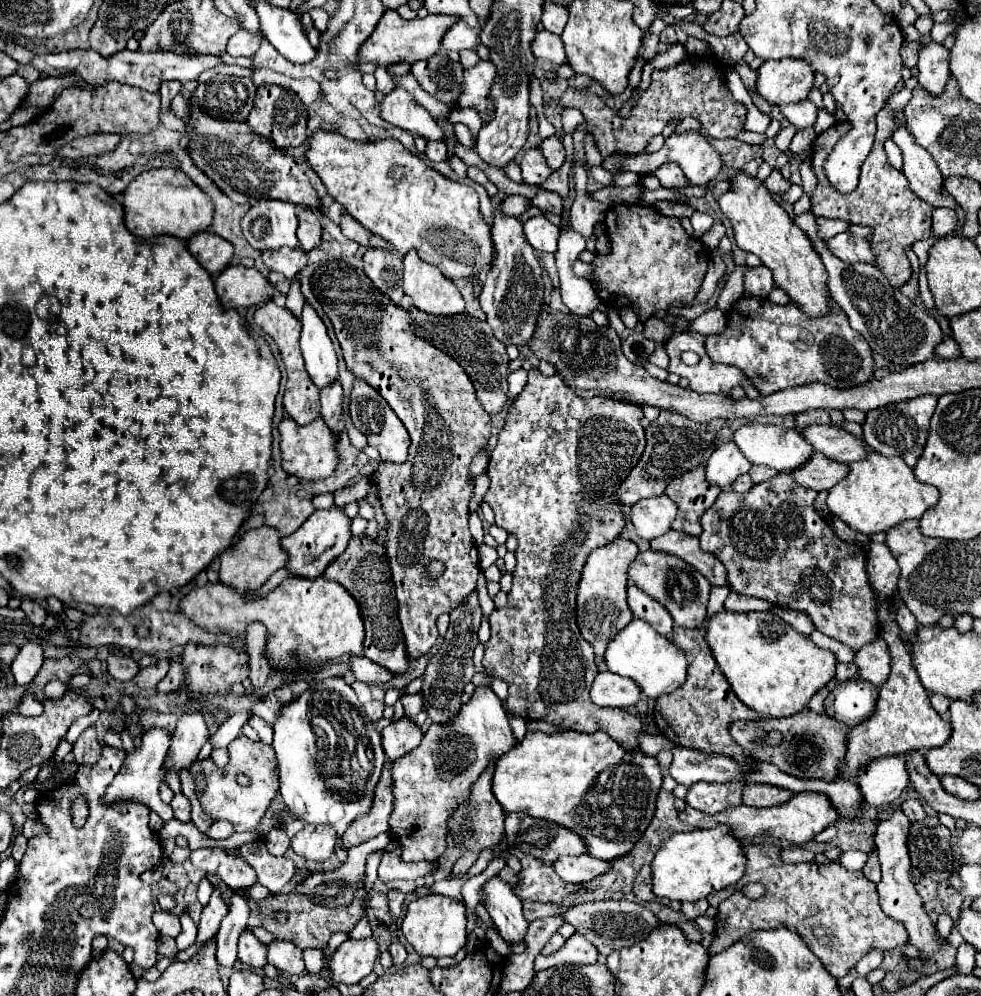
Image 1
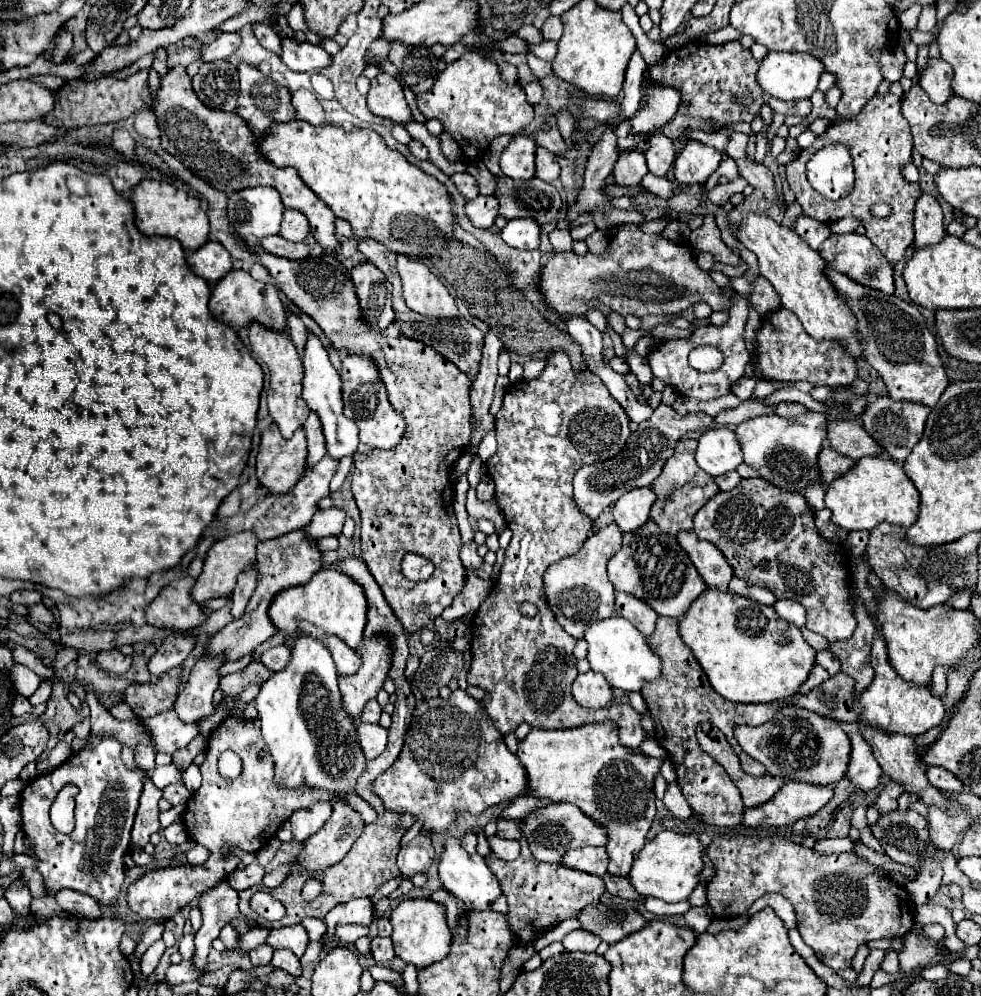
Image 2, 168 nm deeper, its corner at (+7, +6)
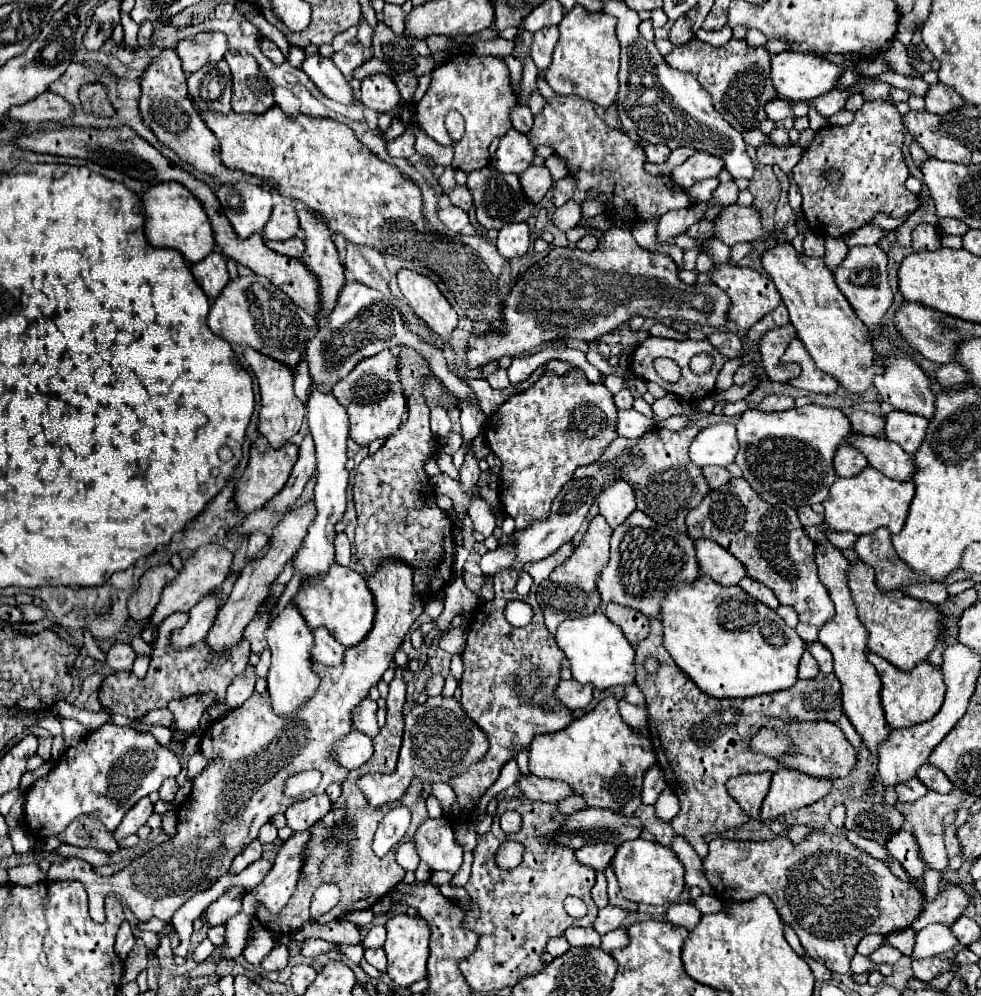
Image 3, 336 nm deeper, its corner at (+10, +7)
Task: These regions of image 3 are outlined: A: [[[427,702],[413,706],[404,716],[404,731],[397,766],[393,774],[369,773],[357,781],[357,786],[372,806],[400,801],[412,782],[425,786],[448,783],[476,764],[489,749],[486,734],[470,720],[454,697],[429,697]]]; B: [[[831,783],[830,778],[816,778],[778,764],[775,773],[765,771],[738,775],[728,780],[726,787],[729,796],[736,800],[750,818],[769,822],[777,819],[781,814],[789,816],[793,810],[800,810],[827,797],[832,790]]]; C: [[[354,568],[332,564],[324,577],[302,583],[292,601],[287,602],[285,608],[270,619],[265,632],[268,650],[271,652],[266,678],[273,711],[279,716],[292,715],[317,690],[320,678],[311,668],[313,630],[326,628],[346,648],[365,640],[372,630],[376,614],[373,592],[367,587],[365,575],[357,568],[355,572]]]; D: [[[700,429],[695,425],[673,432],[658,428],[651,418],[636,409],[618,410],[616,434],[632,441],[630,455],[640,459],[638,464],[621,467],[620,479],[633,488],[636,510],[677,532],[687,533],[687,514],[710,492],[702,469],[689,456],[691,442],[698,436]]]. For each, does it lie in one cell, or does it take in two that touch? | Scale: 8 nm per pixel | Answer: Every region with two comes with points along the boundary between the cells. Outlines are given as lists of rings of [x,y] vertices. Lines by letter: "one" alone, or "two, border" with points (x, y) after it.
A: one
B: two, border (772, 773), (768, 790), (760, 806), (759, 817), (761, 819)
C: two, border (292, 600), (302, 616), (311, 631)
D: two, border (656, 426), (647, 429), (632, 442)

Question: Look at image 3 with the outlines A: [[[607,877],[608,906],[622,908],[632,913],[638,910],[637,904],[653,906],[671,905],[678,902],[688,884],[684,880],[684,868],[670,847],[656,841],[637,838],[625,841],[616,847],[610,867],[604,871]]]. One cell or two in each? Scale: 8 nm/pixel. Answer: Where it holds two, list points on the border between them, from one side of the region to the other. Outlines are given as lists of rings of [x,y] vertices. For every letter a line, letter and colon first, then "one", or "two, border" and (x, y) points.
A: two, border (610, 867), (615, 876), (619, 892), (636, 904)

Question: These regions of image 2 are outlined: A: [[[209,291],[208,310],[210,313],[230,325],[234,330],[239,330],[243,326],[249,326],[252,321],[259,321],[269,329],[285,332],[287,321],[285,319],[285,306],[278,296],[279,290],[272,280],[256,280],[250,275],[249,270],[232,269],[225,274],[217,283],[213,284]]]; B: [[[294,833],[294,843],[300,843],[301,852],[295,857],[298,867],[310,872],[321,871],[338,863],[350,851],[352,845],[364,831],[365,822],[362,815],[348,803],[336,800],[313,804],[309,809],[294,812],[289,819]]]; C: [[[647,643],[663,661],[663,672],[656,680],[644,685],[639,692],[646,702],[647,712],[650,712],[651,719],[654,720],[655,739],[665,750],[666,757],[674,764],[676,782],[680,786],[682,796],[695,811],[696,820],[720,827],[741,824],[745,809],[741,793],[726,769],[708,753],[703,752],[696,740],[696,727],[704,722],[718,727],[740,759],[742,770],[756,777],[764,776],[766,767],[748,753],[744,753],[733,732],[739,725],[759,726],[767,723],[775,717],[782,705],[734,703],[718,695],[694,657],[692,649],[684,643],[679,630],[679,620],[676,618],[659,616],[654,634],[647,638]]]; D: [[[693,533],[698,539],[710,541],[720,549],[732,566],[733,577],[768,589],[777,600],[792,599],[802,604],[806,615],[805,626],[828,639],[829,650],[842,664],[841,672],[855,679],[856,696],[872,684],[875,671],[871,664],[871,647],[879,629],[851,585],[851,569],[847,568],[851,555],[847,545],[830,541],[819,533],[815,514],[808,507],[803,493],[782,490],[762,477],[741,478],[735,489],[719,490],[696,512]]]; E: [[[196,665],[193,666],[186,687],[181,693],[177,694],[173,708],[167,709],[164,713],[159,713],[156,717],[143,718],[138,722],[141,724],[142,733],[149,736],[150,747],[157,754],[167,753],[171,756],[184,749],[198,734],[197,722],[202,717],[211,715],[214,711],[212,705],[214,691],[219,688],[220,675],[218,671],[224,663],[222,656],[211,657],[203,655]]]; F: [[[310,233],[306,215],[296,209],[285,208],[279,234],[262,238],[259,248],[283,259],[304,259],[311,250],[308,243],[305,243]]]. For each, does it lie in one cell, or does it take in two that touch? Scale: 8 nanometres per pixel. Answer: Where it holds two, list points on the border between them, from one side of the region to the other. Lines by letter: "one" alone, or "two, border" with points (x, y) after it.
A: one
B: two, border (332, 803), (330, 816), (323, 826), (317, 832), (314, 832), (302, 845)
C: one
D: two, border (852, 587), (850, 589), (850, 599), (857, 624), (852, 634), (846, 640), (829, 642)
E: two, border (174, 707), (175, 714), (182, 721), (185, 723), (196, 722)
F: two, border (279, 234), (293, 242), (304, 242)

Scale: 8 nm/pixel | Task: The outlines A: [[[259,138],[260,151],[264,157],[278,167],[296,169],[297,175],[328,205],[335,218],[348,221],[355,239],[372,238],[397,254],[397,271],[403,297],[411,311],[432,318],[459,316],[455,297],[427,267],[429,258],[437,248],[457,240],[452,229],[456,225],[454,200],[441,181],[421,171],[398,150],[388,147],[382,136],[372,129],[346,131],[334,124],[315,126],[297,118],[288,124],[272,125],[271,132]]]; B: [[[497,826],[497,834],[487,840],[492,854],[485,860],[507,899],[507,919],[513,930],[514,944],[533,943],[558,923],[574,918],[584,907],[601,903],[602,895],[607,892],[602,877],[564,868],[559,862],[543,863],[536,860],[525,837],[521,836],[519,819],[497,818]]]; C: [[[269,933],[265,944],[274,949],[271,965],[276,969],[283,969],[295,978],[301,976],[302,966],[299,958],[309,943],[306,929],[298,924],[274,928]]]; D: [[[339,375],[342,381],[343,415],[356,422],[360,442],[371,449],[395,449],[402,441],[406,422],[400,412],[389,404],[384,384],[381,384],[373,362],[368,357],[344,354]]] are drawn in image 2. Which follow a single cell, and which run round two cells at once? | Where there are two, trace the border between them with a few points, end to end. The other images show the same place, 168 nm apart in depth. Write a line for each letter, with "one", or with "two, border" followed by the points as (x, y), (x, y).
A: two, border (397, 254), (405, 254), (426, 264)
B: two, border (496, 835), (514, 839), (520, 850), (512, 860), (503, 860), (492, 854)
C: two, border (274, 949), (278, 947), (289, 948), (298, 958)
D: one

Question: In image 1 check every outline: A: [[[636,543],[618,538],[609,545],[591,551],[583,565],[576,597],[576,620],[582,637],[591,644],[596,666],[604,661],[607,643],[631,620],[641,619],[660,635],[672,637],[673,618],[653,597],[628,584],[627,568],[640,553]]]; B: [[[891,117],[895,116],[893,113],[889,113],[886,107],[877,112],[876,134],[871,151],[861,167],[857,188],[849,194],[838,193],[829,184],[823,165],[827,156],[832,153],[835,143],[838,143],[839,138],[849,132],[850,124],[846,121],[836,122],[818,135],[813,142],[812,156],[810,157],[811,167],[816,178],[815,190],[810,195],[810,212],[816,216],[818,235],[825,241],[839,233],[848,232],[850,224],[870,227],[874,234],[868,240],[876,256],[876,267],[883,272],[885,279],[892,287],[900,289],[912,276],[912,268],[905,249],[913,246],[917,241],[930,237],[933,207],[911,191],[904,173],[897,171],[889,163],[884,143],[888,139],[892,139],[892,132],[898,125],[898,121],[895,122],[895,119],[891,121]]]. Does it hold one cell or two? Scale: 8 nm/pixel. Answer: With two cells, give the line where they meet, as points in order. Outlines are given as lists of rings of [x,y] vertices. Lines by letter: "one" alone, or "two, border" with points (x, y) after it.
A: two, border (628, 584), (626, 587), (626, 603), (633, 619)
B: two, border (816, 217), (835, 218), (850, 223)

